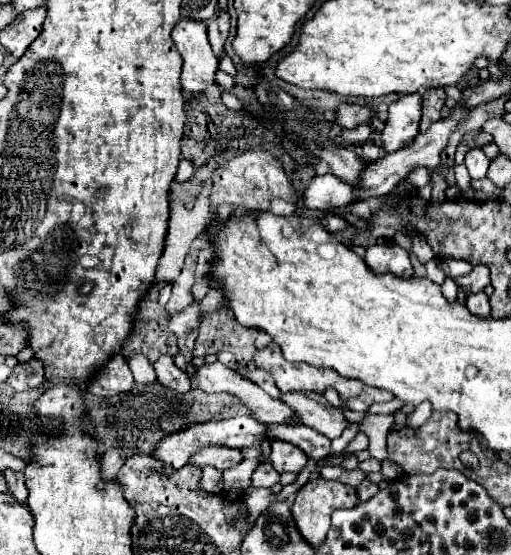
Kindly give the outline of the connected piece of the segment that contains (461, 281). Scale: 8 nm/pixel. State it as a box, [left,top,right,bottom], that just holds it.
[454,265,490,295]

